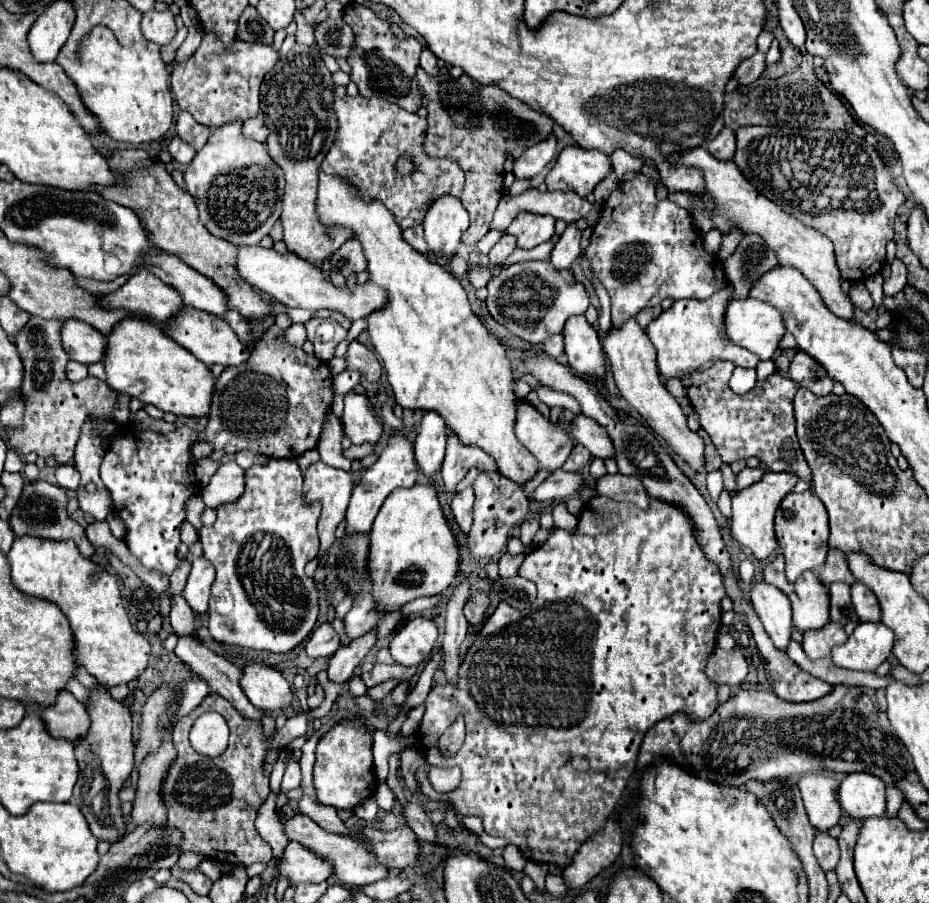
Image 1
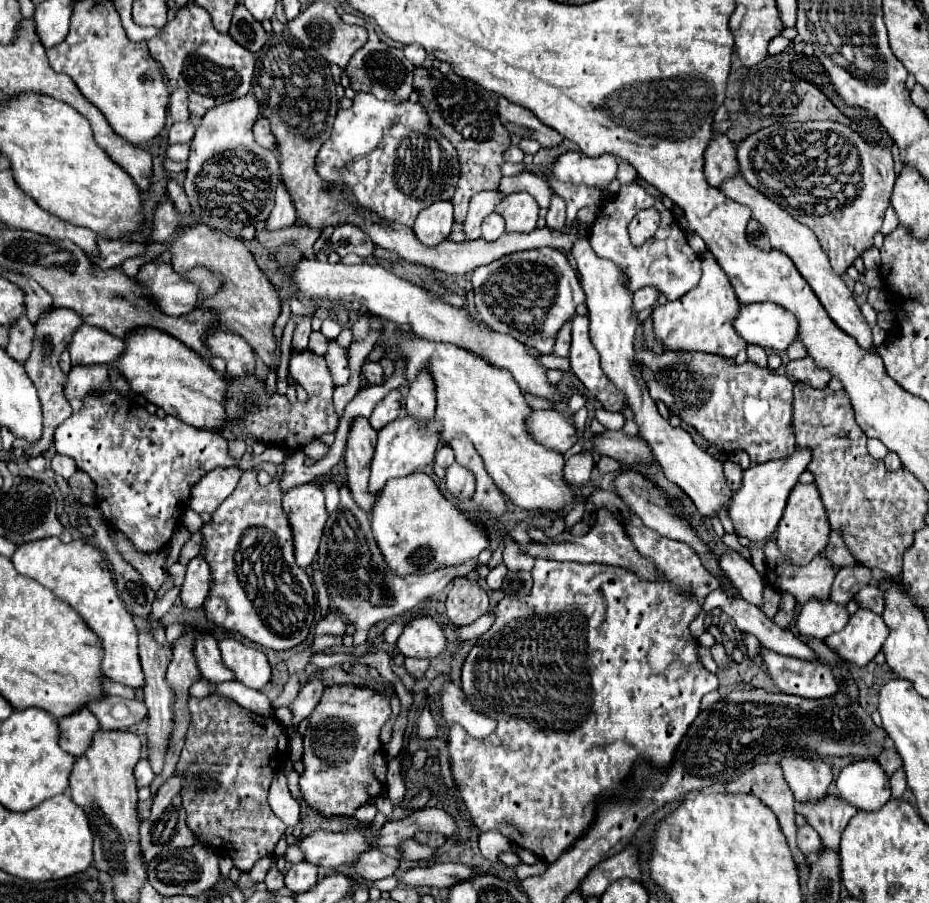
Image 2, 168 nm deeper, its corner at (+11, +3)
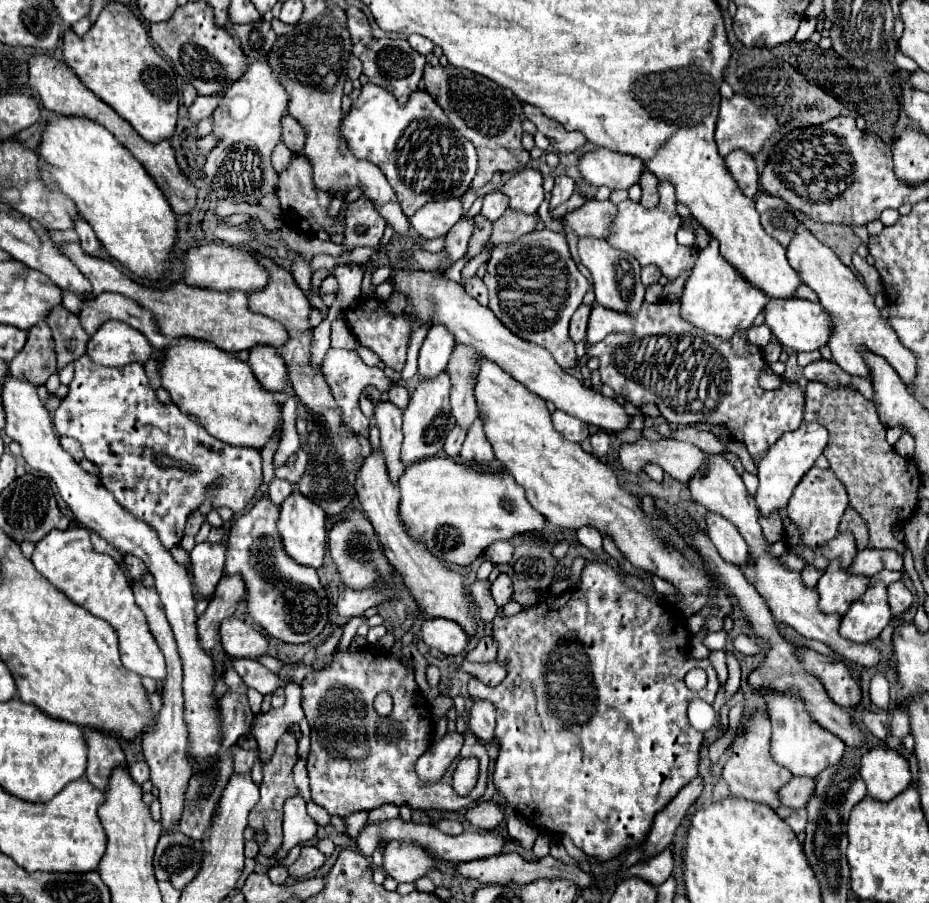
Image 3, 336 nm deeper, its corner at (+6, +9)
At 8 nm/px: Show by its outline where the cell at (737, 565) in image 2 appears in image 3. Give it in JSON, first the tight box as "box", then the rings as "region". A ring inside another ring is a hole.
{"box":[704,512,748,566],"region":[[[706,512],[704,518],[706,518],[706,534],[710,536],[710,540],[716,546],[716,550],[720,552],[720,556],[730,564],[736,564],[736,566],[744,564],[748,546],[746,546],[744,538],[740,536],[738,528],[716,512]]]}

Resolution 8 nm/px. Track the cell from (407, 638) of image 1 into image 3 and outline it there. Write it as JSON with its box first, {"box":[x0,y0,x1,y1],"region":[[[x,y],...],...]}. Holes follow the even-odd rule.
{"box":[422,618,468,656],"region":[[[444,618],[426,620],[422,624],[422,640],[430,648],[436,648],[446,656],[462,654],[468,644],[468,636],[464,634],[464,630],[456,622]]]}

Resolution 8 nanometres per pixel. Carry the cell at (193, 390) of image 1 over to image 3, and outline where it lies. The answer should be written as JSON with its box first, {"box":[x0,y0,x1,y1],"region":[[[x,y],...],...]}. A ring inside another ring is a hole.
{"box":[160,338,282,450],"region":[[[192,338],[178,340],[176,346],[168,348],[168,354],[162,360],[160,376],[162,376],[162,386],[170,392],[172,400],[180,406],[180,410],[192,416],[194,420],[198,420],[214,438],[222,442],[228,442],[232,446],[246,446],[246,448],[262,450],[268,444],[268,440],[274,436],[274,432],[282,430],[282,408],[274,400],[274,394],[262,388],[262,384],[256,380],[248,362],[242,362],[226,354],[214,344],[192,340]]]}

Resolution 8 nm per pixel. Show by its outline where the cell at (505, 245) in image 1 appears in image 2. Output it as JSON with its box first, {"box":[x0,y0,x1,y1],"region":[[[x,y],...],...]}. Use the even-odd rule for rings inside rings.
{"box":[483,212,505,242],"region":[[[493,212],[491,216],[485,218],[485,222],[483,222],[483,238],[487,242],[495,242],[503,232],[505,232],[505,222],[503,222],[503,218],[499,214]]]}

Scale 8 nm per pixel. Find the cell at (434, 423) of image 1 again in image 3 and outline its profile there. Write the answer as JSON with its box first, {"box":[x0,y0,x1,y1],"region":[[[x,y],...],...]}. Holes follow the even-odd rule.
{"box":[418,324,454,378],"region":[[[434,324],[428,330],[424,346],[418,358],[418,376],[420,378],[436,378],[440,372],[446,370],[448,358],[454,350],[454,336],[444,328],[444,324]]]}

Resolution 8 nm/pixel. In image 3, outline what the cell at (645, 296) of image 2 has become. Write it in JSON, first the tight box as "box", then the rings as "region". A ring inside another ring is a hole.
{"box":[642,264,662,286],"region":[[[650,264],[648,268],[642,268],[642,282],[644,282],[646,286],[658,282],[660,276],[662,276],[662,272],[660,272],[660,268],[656,268],[654,264]]]}

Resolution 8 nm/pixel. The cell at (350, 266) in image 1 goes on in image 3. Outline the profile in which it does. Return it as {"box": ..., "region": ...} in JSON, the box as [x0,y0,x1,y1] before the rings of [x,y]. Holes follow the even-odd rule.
{"box":[344,196,386,250],"region":[[[360,196],[346,210],[346,238],[344,244],[348,250],[358,246],[378,246],[384,234],[386,220],[376,212],[374,204]]]}

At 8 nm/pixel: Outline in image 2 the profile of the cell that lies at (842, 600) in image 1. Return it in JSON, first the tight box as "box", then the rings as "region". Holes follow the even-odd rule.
{"box":[829,564,871,606],"region":[[[861,564],[849,566],[849,568],[839,568],[837,576],[833,580],[833,586],[831,586],[829,600],[839,606],[845,606],[857,590],[861,590],[863,586],[869,584],[869,580],[871,580],[871,570]]]}

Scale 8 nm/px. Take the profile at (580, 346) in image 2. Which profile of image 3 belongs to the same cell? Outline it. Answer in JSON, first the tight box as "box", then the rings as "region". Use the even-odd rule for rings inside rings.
{"box":[586,298,804,456],"region":[[[680,298],[674,302],[660,300],[656,304],[644,302],[640,312],[632,312],[632,316],[624,316],[624,312],[612,312],[612,308],[596,304],[588,322],[586,354],[600,360],[602,382],[608,384],[618,396],[626,396],[634,406],[654,402],[658,404],[660,414],[672,424],[724,424],[728,426],[732,438],[746,444],[752,456],[764,454],[782,434],[792,432],[802,424],[804,394],[796,384],[784,382],[784,386],[776,392],[766,392],[758,386],[758,374],[764,368],[764,356],[758,346],[748,342],[748,334],[736,332],[732,340],[720,340],[700,332],[700,328],[692,328],[692,324],[680,316]]]}

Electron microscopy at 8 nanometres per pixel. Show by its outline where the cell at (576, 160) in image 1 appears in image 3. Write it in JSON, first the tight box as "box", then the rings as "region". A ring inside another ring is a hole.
{"box":[578,148,644,190],"region":[[[608,148],[584,154],[578,162],[584,180],[592,186],[608,186],[612,190],[628,190],[640,182],[644,162],[636,156],[626,156]]]}

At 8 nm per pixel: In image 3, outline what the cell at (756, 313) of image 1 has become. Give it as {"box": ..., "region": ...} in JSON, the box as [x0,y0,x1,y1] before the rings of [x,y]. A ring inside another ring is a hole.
{"box":[766,298,834,352],"region":[[[770,298],[766,304],[766,324],[770,326],[772,334],[778,338],[782,346],[788,346],[796,352],[812,352],[828,344],[828,338],[834,330],[832,316],[828,310],[824,310],[818,302],[808,302],[808,300],[778,300]]]}

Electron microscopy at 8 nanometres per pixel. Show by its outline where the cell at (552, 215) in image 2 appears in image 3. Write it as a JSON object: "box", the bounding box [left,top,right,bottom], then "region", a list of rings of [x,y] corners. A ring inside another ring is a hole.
{"box":[550,176,574,208],"region":[[[558,176],[554,182],[552,198],[550,198],[550,208],[556,208],[558,204],[566,202],[574,192],[574,180],[570,176]]]}

